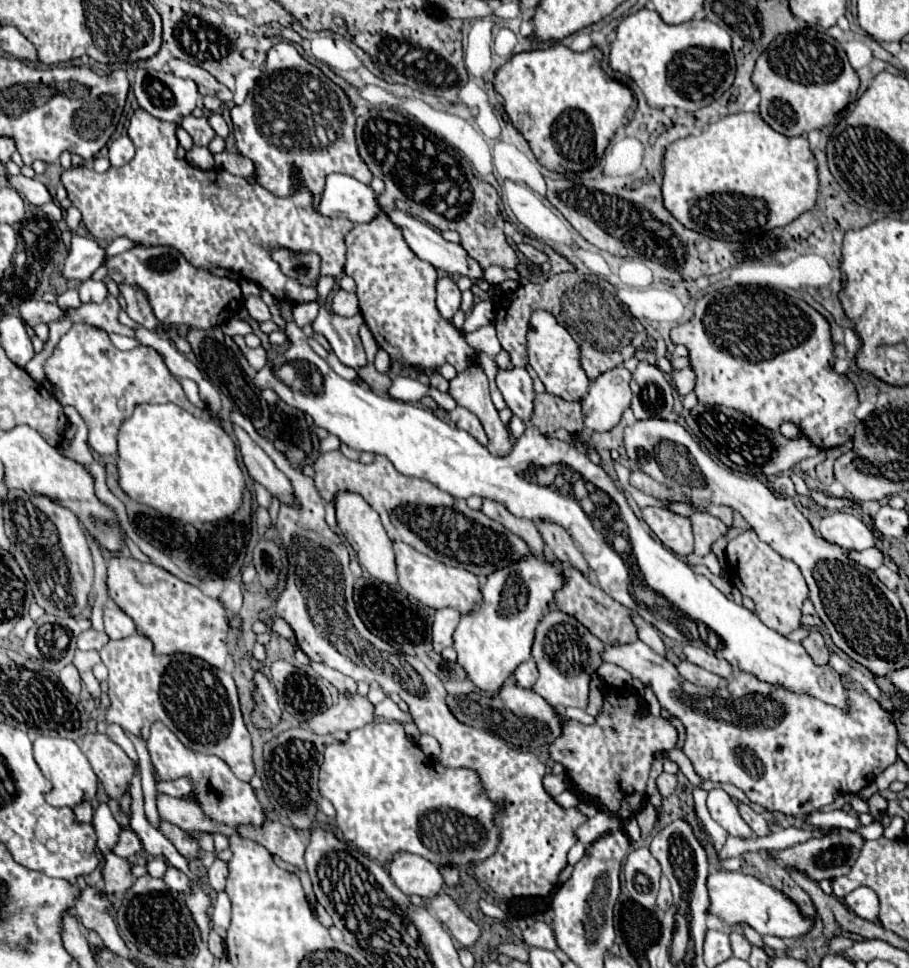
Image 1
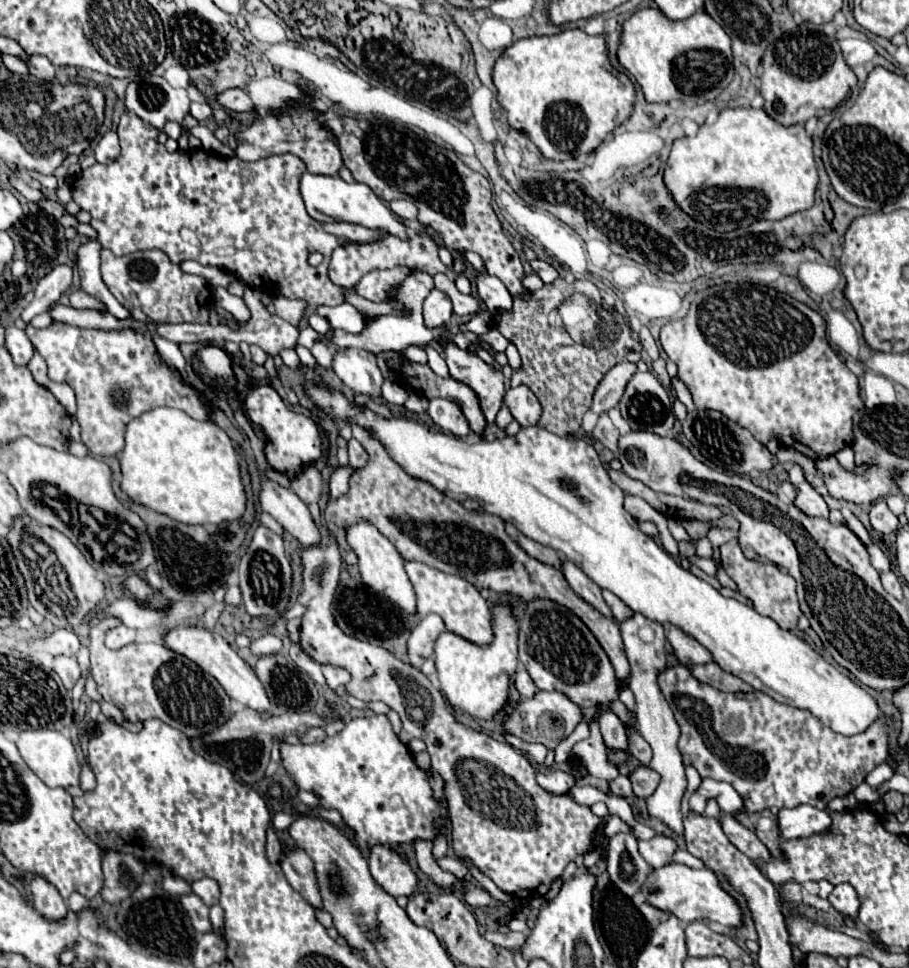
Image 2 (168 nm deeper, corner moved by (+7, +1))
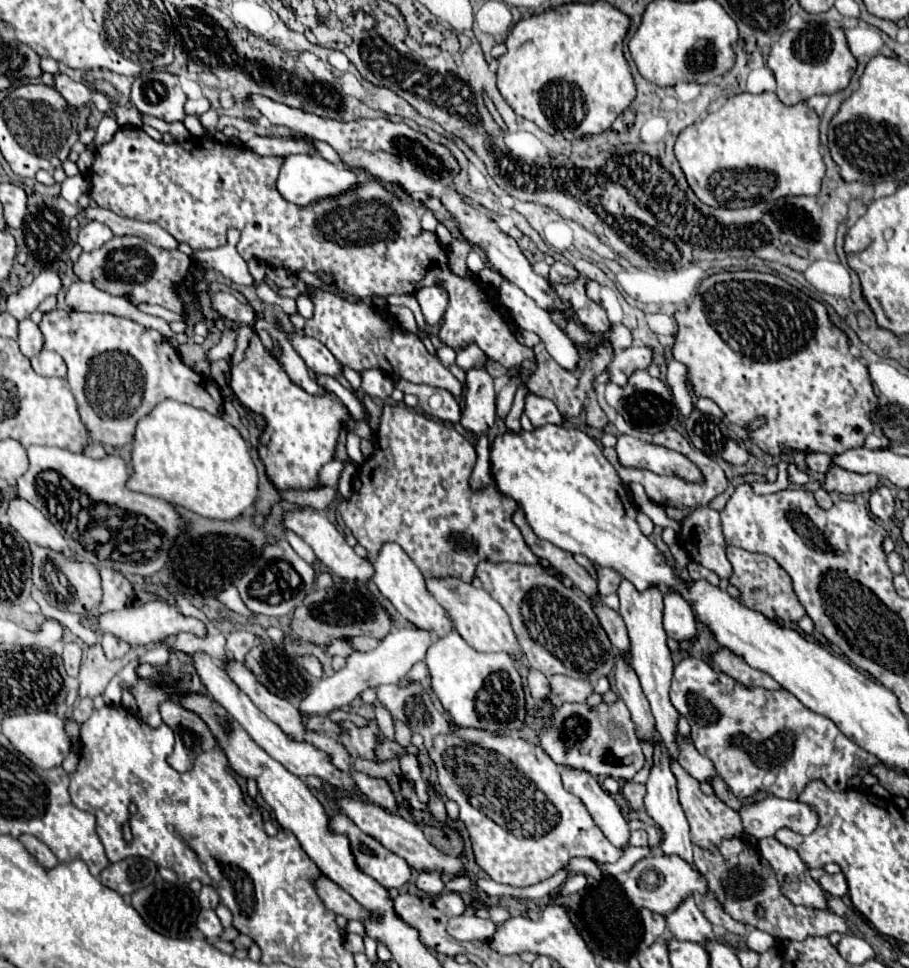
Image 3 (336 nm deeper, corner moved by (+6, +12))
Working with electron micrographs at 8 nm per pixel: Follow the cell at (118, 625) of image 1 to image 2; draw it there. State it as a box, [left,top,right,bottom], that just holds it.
[105,624,135,650]

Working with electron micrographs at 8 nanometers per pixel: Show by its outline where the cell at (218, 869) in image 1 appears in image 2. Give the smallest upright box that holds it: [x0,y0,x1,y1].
[191,878,219,906]

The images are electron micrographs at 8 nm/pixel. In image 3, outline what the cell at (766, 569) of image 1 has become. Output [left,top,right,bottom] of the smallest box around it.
[726,547,806,625]

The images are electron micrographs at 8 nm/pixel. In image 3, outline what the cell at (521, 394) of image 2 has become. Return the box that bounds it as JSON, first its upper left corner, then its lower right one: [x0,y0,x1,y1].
[524,393,564,427]

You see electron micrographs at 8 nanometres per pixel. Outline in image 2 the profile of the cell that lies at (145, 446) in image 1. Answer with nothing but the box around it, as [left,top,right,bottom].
[119,406,245,524]

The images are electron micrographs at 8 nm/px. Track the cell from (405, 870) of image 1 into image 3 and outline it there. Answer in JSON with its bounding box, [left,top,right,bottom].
[328,815,410,889]

